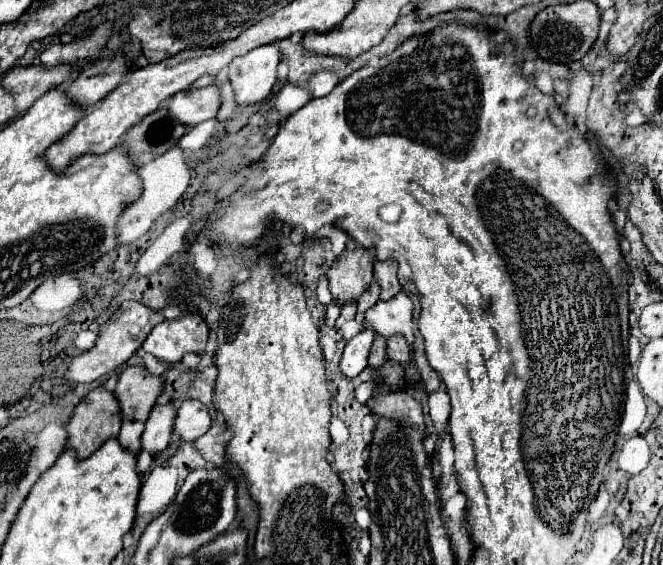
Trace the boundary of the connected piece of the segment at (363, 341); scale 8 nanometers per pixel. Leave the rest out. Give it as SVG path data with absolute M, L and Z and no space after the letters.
M365 327L361 333L357 333L353 339L347 341L339 367L349 379L357 377L367 367L367 355L369 355L369 349L371 349L375 337L377 337L375 331Z

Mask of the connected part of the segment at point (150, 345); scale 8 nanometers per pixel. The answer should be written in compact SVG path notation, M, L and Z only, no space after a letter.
M185 311L183 317L179 317L179 319L167 319L167 321L155 325L143 343L143 351L155 355L159 361L177 363L187 353L201 355L207 345L207 337L209 337L209 327L205 325L205 321L195 311Z

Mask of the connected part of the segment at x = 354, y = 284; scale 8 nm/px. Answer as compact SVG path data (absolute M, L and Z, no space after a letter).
M357 247L353 251L343 251L327 271L329 289L337 305L357 301L363 295L363 291L373 283L373 263L375 253L367 249Z

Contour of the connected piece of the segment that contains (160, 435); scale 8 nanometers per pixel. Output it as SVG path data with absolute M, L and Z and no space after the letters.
M171 403L155 405L149 413L145 431L141 435L141 451L147 451L151 455L159 455L161 451L165 451L165 447L169 445L173 419L175 419L175 409Z

